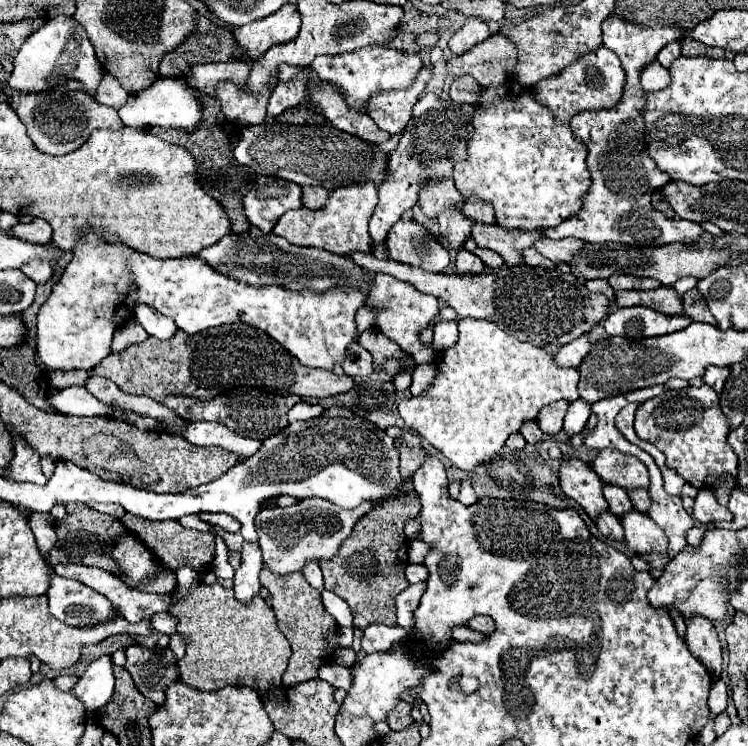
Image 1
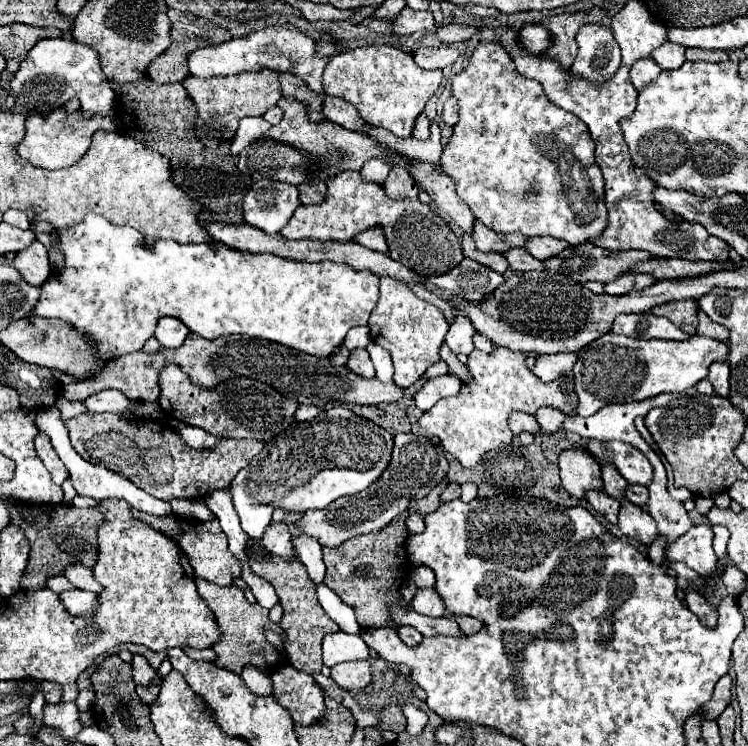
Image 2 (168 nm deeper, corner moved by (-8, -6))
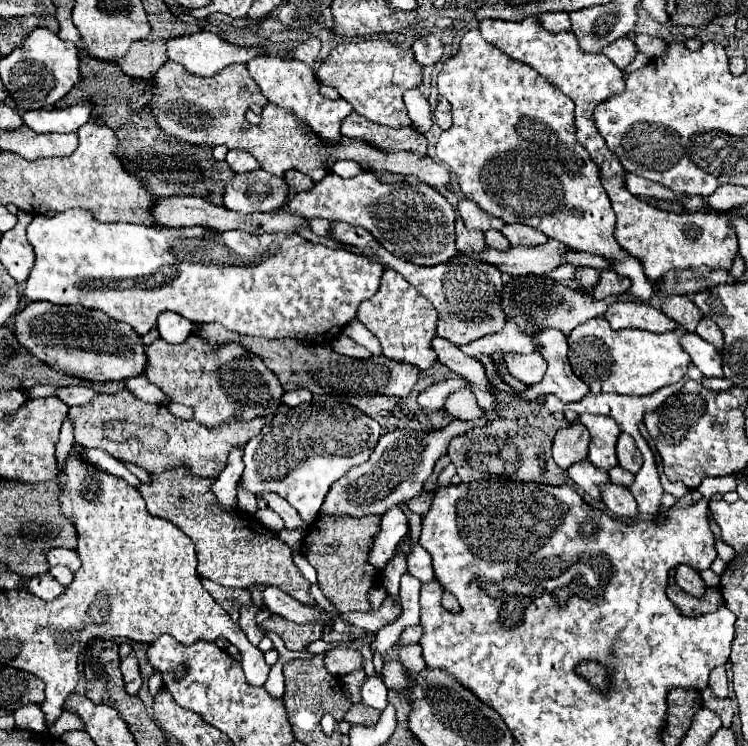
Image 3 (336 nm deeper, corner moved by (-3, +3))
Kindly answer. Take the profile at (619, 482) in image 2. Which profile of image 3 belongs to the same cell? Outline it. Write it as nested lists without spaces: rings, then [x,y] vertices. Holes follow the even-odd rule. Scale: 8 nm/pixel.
[[[580,414],[579,421],[590,432],[588,460],[604,472],[618,466],[616,458],[616,438],[620,434],[618,424],[612,418],[598,414]]]

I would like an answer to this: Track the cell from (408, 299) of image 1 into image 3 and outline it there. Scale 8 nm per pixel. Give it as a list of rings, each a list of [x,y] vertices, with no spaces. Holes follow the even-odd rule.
[[[386,270],[382,274],[380,290],[370,300],[360,304],[358,320],[380,340],[386,358],[416,366],[420,370],[426,370],[436,362],[438,356],[432,348],[432,340],[436,336],[438,312],[434,312],[434,306],[398,272]]]

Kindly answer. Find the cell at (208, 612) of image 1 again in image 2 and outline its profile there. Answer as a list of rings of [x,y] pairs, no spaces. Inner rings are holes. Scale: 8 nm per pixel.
[[[197,579],[195,585],[197,585],[197,591],[203,597],[203,601],[215,613],[219,627],[223,629],[223,637],[217,641],[217,645],[213,645],[213,649],[219,655],[219,659],[215,663],[219,663],[221,667],[225,667],[237,675],[241,675],[243,667],[249,663],[263,669],[265,673],[273,673],[283,663],[283,651],[277,651],[273,645],[267,643],[265,629],[271,629],[277,635],[283,635],[283,633],[277,623],[269,621],[269,609],[263,609],[259,603],[249,603],[245,593],[235,585],[219,587],[219,585],[211,585],[203,579]]]

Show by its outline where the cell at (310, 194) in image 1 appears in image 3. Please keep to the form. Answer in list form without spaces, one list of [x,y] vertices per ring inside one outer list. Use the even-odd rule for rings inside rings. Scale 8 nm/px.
[[[288,170],[286,174],[284,174],[284,178],[286,178],[286,182],[288,182],[288,198],[292,198],[294,194],[298,194],[298,192],[306,192],[306,190],[310,190],[312,186],[314,186],[314,182],[310,180],[310,176],[306,176],[306,174],[302,174],[302,172],[298,172],[298,170]]]

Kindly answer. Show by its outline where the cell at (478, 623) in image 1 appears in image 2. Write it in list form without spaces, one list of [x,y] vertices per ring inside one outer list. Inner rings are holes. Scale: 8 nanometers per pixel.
[[[459,615],[459,617],[455,617],[455,621],[459,623],[459,629],[465,635],[473,635],[483,627],[483,623],[479,619],[473,619],[473,617],[467,617],[467,615]]]

